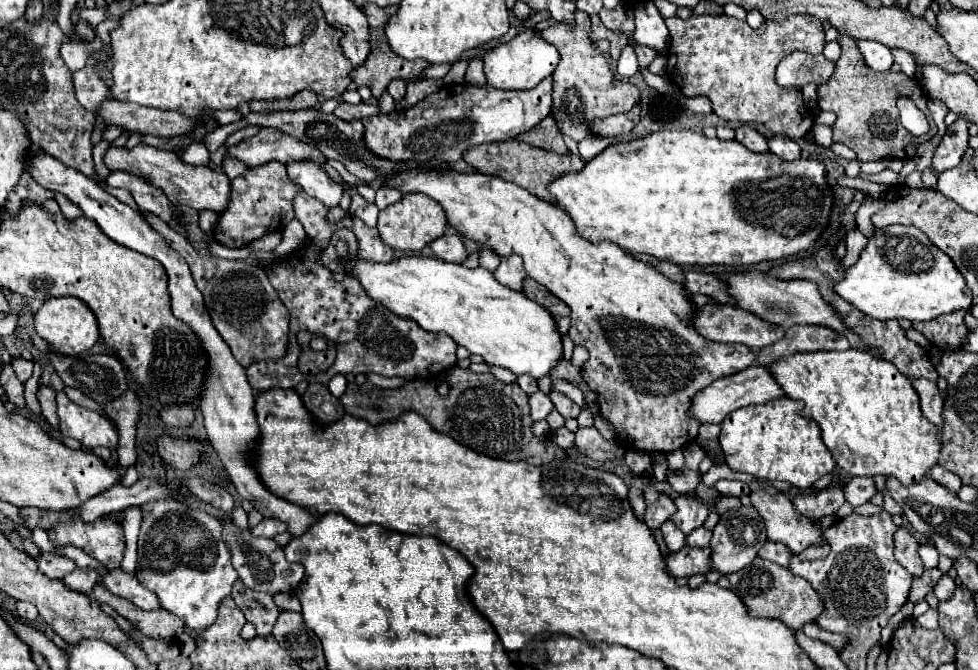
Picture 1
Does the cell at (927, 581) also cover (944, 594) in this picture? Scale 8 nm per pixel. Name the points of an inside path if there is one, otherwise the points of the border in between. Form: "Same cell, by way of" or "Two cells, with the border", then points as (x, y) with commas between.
Two cells, with the border (933, 592), (934, 586), (936, 586), (936, 584), (940, 581), (940, 578), (943, 575)

